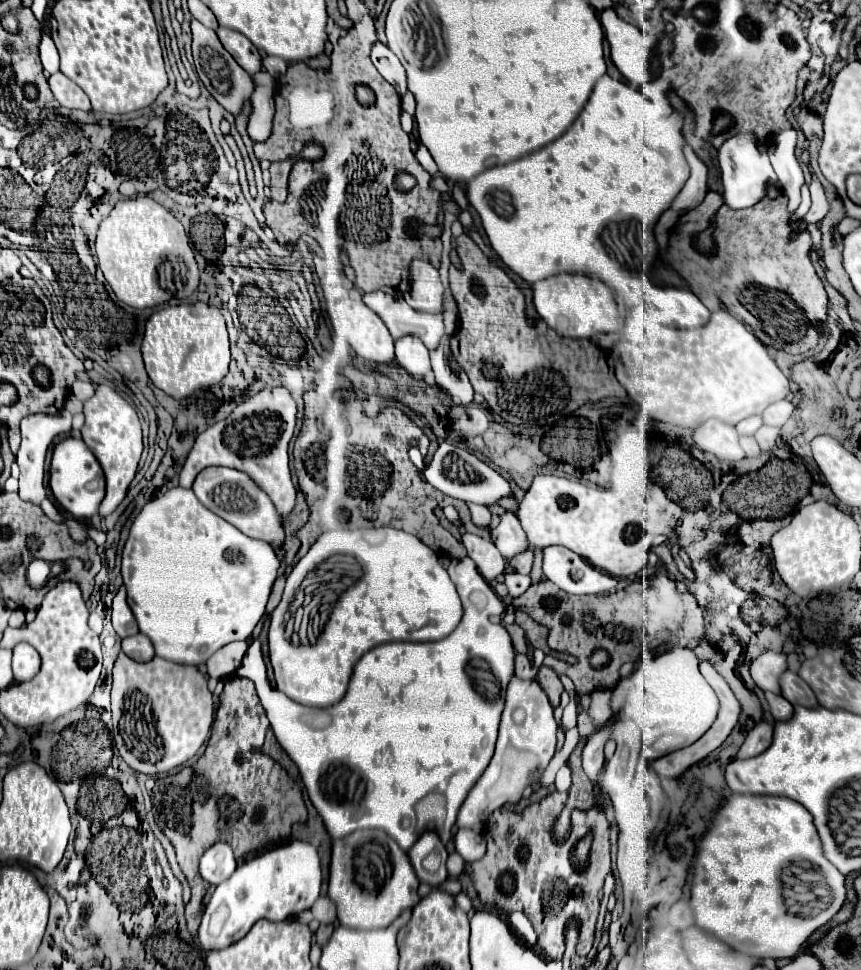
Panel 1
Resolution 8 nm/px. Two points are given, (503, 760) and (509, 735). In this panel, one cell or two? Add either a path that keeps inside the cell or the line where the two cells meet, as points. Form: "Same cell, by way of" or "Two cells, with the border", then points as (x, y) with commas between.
Same cell, by way of (501, 747)

